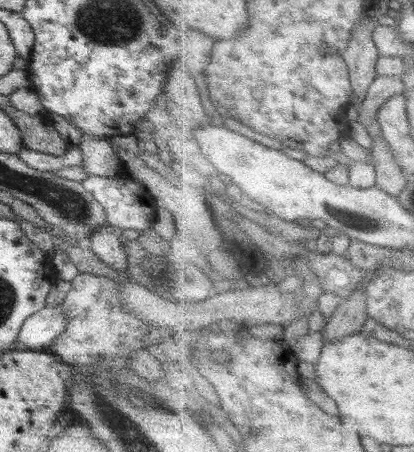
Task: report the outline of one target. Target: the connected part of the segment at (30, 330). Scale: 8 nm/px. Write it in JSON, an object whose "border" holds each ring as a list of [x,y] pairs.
{"border":[[[62,305],[43,307],[25,320],[19,329],[16,346],[41,351],[51,346],[52,340],[66,329],[66,316]]]}

